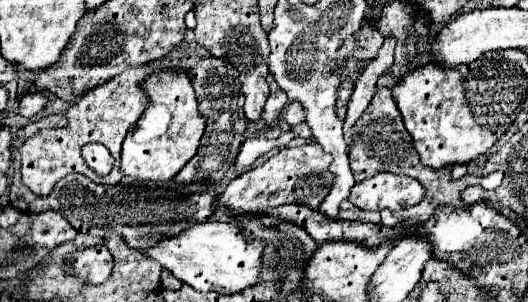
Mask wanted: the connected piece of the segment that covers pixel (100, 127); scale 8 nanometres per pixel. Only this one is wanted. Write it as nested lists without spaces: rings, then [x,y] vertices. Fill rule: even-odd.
[[[168,59],[152,61],[152,63],[142,65],[142,67],[128,67],[124,73],[120,73],[112,81],[84,93],[78,99],[78,103],[74,103],[66,111],[68,125],[64,129],[40,129],[36,135],[28,137],[20,147],[24,185],[32,193],[46,197],[54,189],[54,183],[58,183],[68,173],[84,173],[94,183],[104,183],[104,185],[120,183],[120,179],[122,179],[122,171],[120,171],[120,147],[122,147],[122,141],[124,141],[128,129],[140,119],[140,115],[144,113],[144,107],[148,103],[146,93],[140,89],[140,81],[144,81],[144,77],[148,73],[154,73],[154,71],[160,71],[160,69],[172,69],[172,67],[174,67],[174,63],[168,61]],[[86,143],[102,143],[102,145],[106,145],[110,149],[112,157],[116,159],[116,165],[114,165],[110,175],[106,175],[106,177],[96,175],[84,163],[84,159],[80,155],[80,149]]]

